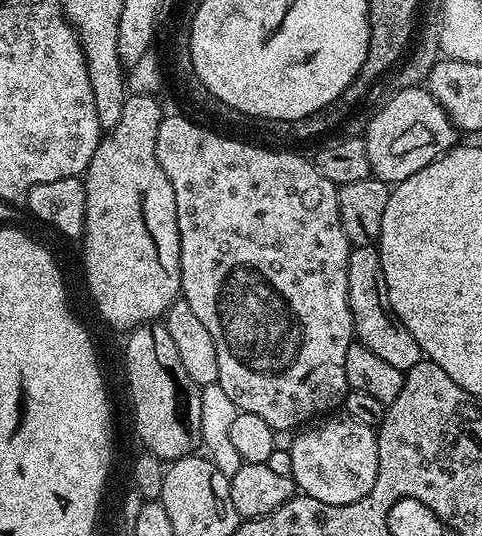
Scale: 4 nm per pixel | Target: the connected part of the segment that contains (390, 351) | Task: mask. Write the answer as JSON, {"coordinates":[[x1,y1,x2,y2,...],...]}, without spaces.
{"coordinates":[[359,245,351,248,348,255,348,307,352,311,352,323,357,344,380,355,392,367,408,370,424,360,422,348,412,339,408,327,400,323,392,311,388,299,388,283,384,283,384,267,374,245]]}

